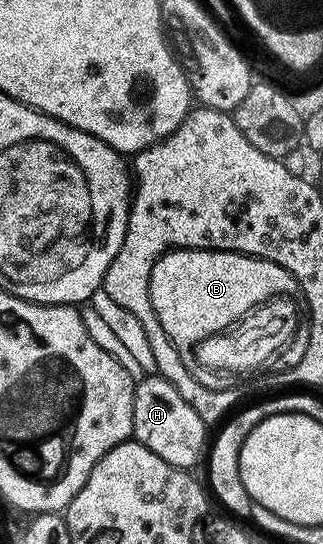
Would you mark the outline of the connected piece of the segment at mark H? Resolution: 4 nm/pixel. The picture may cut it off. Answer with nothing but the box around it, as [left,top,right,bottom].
[132,375,206,470]

